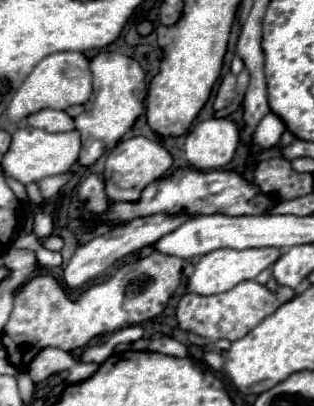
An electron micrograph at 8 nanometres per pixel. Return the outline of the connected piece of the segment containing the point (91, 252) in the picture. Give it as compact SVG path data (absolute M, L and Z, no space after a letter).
M157 214L157 216L147 216L141 220L133 220L125 226L117 226L113 230L109 230L103 236L93 238L91 242L87 242L85 246L79 246L71 258L71 262L67 264L67 268L63 270L63 280L69 288L77 288L93 278L97 278L101 272L105 272L107 268L113 266L113 262L139 252L143 246L151 246L153 242L157 242L161 236L173 232L179 224L183 224L189 216L181 214L181 216L165 216L165 214Z

